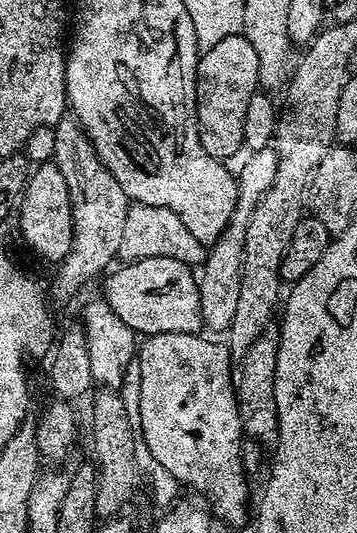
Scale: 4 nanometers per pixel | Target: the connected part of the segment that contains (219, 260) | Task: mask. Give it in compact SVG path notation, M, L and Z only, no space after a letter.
M253 150L249 163L242 168L242 173L236 181L238 201L226 229L222 229L216 242L211 244L210 250L202 260L204 272L199 272L200 284L200 312L202 324L212 331L227 332L234 321L234 313L238 310L238 292L242 290L242 261L246 249L246 227L250 225L250 217L254 209L266 197L270 185L274 185L274 177L278 173L278 157L275 150Z

